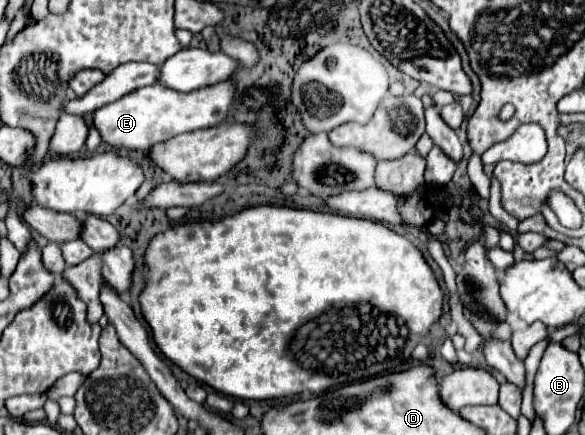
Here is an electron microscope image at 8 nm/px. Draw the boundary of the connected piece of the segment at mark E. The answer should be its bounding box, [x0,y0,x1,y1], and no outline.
[92,81,232,149]

